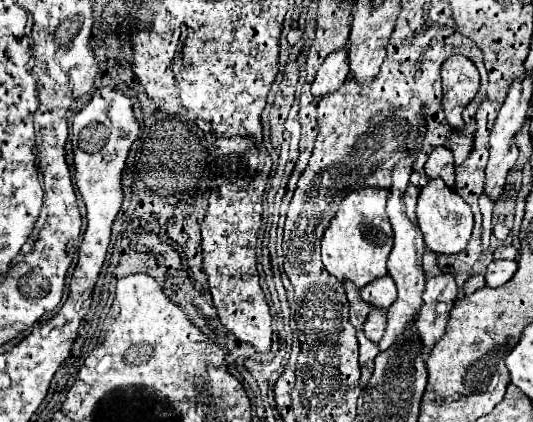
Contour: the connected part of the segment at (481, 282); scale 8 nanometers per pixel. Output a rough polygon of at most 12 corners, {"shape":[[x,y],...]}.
{"shape":[[473,274],[465,282],[463,292],[473,294],[485,286],[483,274]]}

